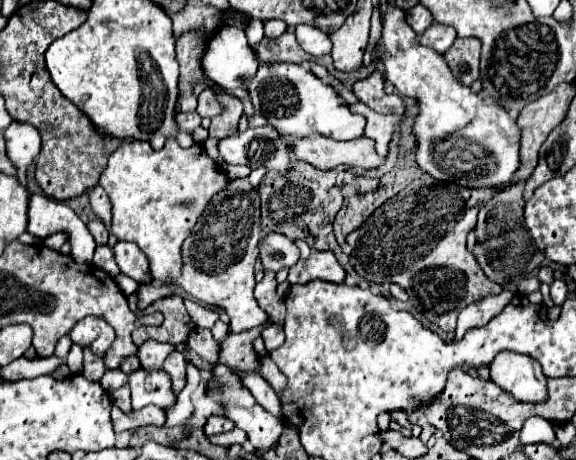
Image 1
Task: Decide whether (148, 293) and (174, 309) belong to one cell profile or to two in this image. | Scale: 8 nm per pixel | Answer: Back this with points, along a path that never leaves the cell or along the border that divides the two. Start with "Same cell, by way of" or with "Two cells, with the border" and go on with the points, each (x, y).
Two cells, with the border (144, 312), (145, 308), (153, 304), (154, 301), (157, 301), (162, 297), (167, 297), (168, 295), (173, 295), (177, 290)

